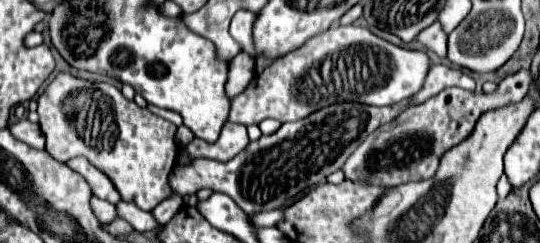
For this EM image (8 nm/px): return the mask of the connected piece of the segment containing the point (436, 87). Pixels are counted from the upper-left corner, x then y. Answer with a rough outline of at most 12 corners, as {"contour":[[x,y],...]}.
{"contour":[[431,66],[423,88],[411,96],[421,104],[451,86],[475,90],[459,68]]}

